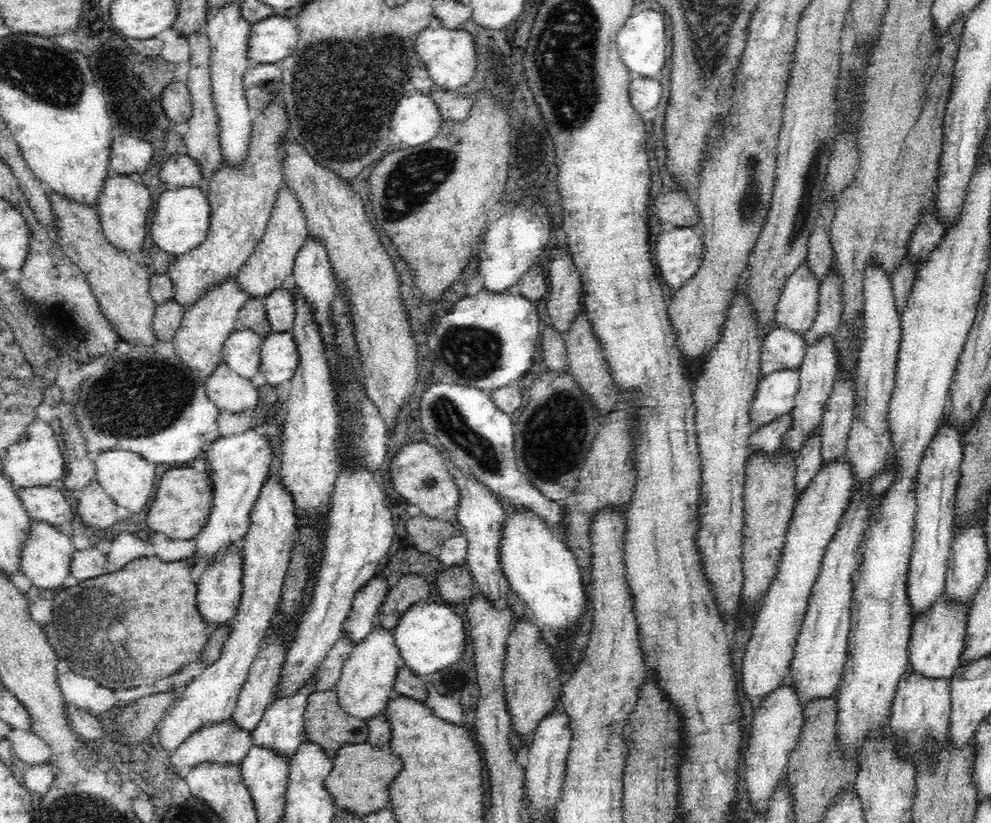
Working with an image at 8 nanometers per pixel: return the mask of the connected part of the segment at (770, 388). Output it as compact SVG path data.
M784 368L765 377L756 389L750 410L751 422L763 427L794 408L794 398L800 390L798 368Z

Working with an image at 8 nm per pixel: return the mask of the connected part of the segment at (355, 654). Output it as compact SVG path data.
M376 624L368 634L356 643L341 670L341 677L336 683L335 691L339 705L352 716L367 719L369 726L368 743L378 747L386 746L391 741L391 722L385 710L390 702L390 692L394 690L399 668L405 666L396 646L394 628Z

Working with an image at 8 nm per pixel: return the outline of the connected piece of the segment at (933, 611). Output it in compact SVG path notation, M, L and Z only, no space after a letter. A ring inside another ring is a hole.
M944 590L929 604L928 610L922 610L915 616L909 642L909 668L932 678L951 678L953 670L961 662L967 640L969 610L970 602L967 599L951 598Z

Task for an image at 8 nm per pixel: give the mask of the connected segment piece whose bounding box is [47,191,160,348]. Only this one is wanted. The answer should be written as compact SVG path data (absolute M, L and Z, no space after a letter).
M47 193L59 221L58 247L84 274L99 308L116 332L119 341L144 348L156 346L160 343L154 321L158 305L156 300L152 299L150 271L144 264L131 260L128 254L108 242L96 210L76 204L58 193Z

